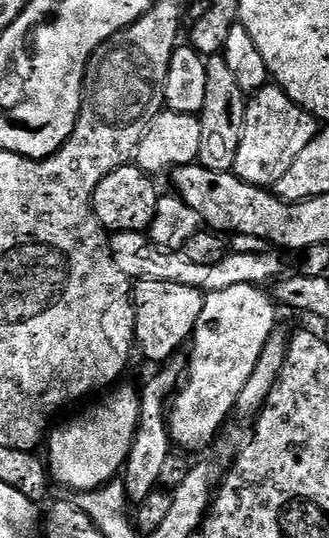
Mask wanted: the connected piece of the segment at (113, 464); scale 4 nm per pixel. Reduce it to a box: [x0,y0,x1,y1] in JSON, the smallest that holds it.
[48,388,140,491]

